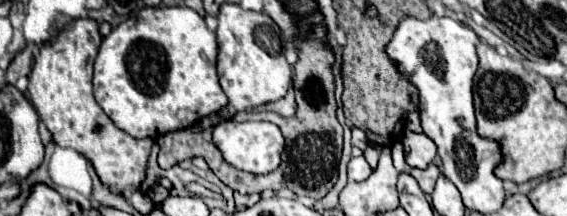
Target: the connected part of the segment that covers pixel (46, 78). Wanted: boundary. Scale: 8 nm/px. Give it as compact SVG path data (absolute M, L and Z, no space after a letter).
M93 18L73 20L53 40L39 48L33 70L29 74L29 94L39 118L53 134L55 144L85 154L95 166L101 182L123 192L127 186L141 186L153 140L137 140L125 134L109 120L109 116L95 102L91 76L99 44L99 24Z

